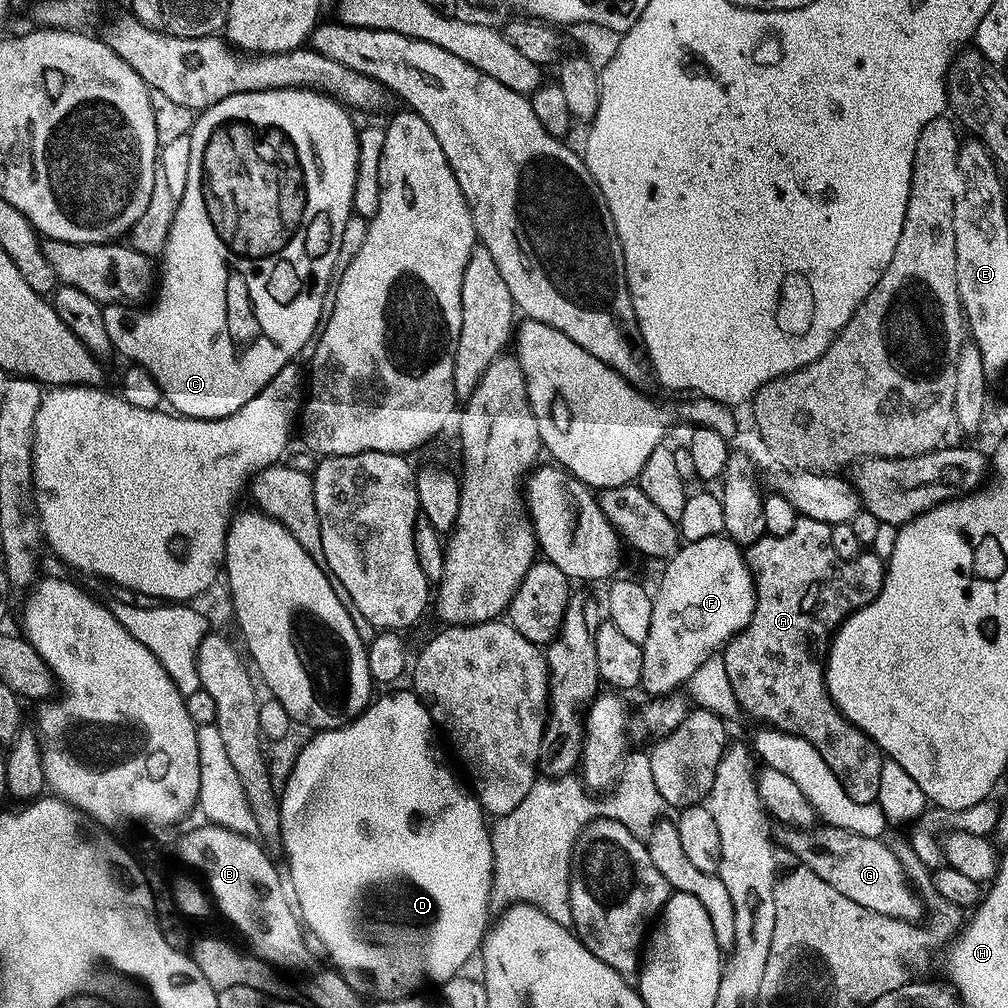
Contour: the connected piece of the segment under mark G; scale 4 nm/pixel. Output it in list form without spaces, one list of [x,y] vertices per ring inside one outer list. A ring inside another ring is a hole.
[[[817,826],[811,830],[800,830],[796,835],[796,844],[792,844],[788,852],[793,857],[797,856],[803,867],[812,870],[839,893],[867,910],[913,922],[919,921],[923,913],[925,915],[925,902],[910,883],[902,883],[903,866],[884,845],[883,839],[863,837],[846,829]]]

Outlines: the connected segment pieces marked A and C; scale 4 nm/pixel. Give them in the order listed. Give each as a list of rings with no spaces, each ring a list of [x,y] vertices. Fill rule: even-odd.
[[[809,516],[797,518],[790,534],[765,534],[760,537],[746,548],[744,560],[748,563],[756,586],[754,614],[748,625],[722,649],[727,677],[740,703],[741,713],[761,720],[761,725],[801,736],[806,742],[812,743],[837,776],[847,795],[858,803],[877,803],[886,757],[864,731],[854,727],[836,709],[824,680],[824,666],[828,646],[837,628],[848,615],[878,598],[884,585],[885,561],[868,554],[861,554],[853,560],[838,558],[832,541],[832,525]]]
[[[279,88],[222,98],[222,102],[203,109],[195,117],[190,133],[186,188],[178,200],[174,222],[164,243],[164,265],[158,268],[154,299],[147,306],[109,304],[103,309],[106,333],[113,349],[117,353],[120,351],[128,359],[126,361],[144,367],[153,376],[173,413],[192,416],[196,420],[221,420],[223,416],[234,414],[246,406],[254,394],[262,391],[270,378],[282,370],[282,366],[293,363],[299,357],[302,346],[313,334],[318,325],[322,298],[326,298],[334,280],[334,262],[338,262],[338,249],[342,246],[346,222],[354,215],[352,199],[359,164],[359,138],[358,125],[352,121],[352,116],[349,109],[323,92],[314,92],[311,88]]]

